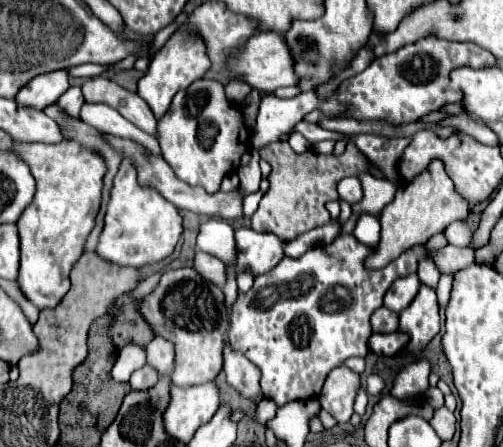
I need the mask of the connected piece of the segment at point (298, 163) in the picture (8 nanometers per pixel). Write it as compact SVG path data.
M272 142L268 146L262 146L258 150L260 158L266 160L272 166L272 172L268 176L270 188L262 196L258 210L250 218L250 228L254 232L270 232L284 242L294 240L304 230L312 230L318 226L324 226L330 222L330 214L324 208L328 200L336 200L336 184L346 176L356 176L358 172L368 172L368 160L362 156L362 152L348 144L346 152L342 156L318 156L314 152L296 154L288 142Z

